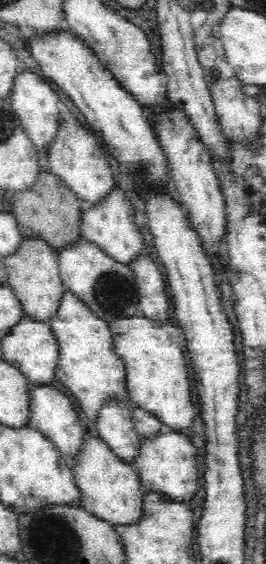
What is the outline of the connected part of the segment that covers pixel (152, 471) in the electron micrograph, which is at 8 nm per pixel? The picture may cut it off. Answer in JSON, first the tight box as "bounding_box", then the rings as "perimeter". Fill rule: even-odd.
{"bounding_box":[132,429,201,502],"perimeter":[[[169,429],[167,433],[157,432],[154,436],[141,438],[132,466],[143,487],[149,488],[151,492],[162,493],[173,501],[188,502],[201,489],[195,453],[196,449],[183,431]]]}

